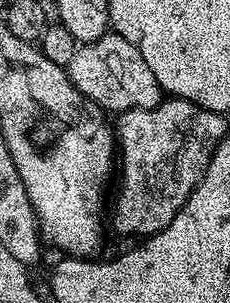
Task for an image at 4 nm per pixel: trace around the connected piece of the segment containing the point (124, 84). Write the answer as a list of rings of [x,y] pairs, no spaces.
[[[107,31],[94,42],[79,44],[68,72],[71,83],[91,103],[103,111],[111,109],[114,115],[126,113],[130,109],[151,109],[164,100],[156,75],[152,75],[152,67],[144,63],[140,51],[136,51],[128,39],[113,31]]]

